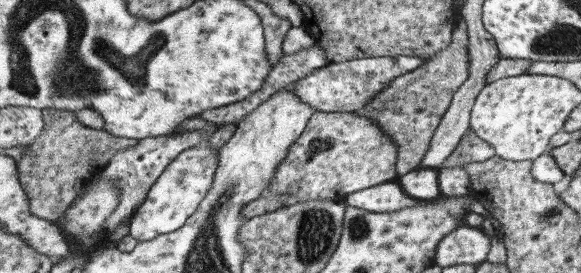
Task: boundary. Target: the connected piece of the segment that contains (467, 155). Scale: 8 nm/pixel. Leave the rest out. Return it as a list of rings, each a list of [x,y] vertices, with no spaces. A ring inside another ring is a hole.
[[[467,129],[459,139],[457,146],[450,155],[439,165],[437,171],[442,168],[459,167],[465,163],[486,161],[495,154],[494,148],[486,141],[481,140],[474,132]]]

